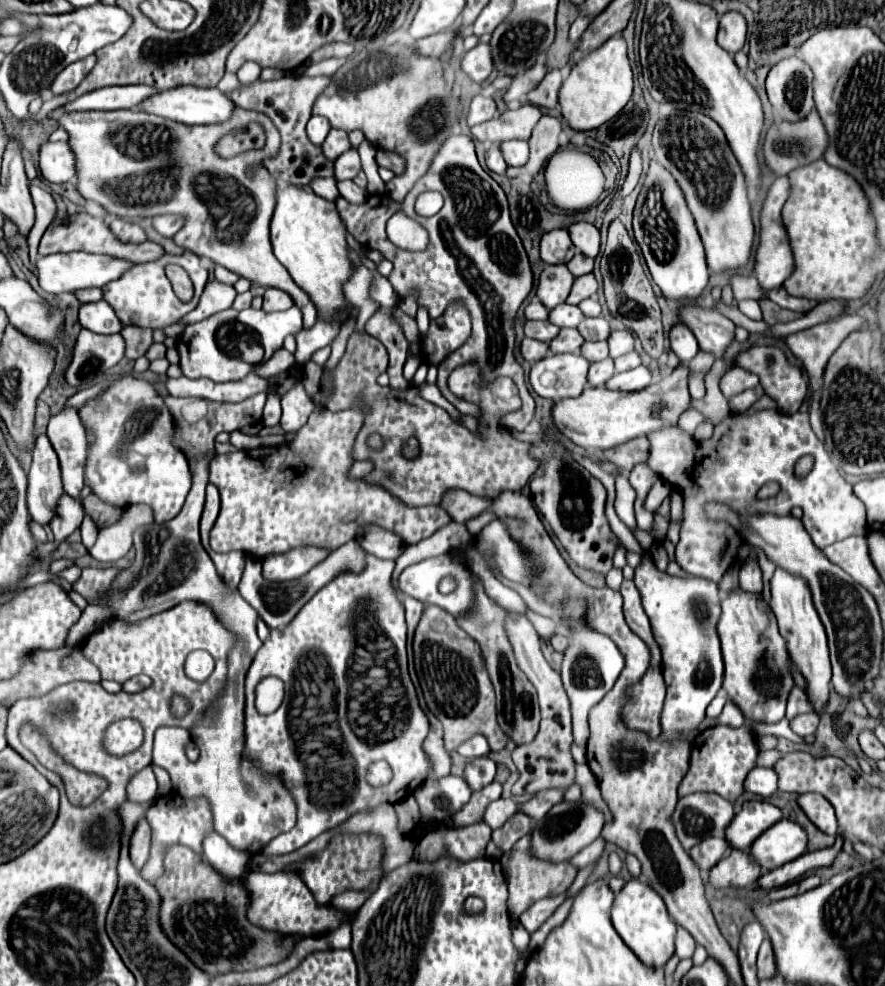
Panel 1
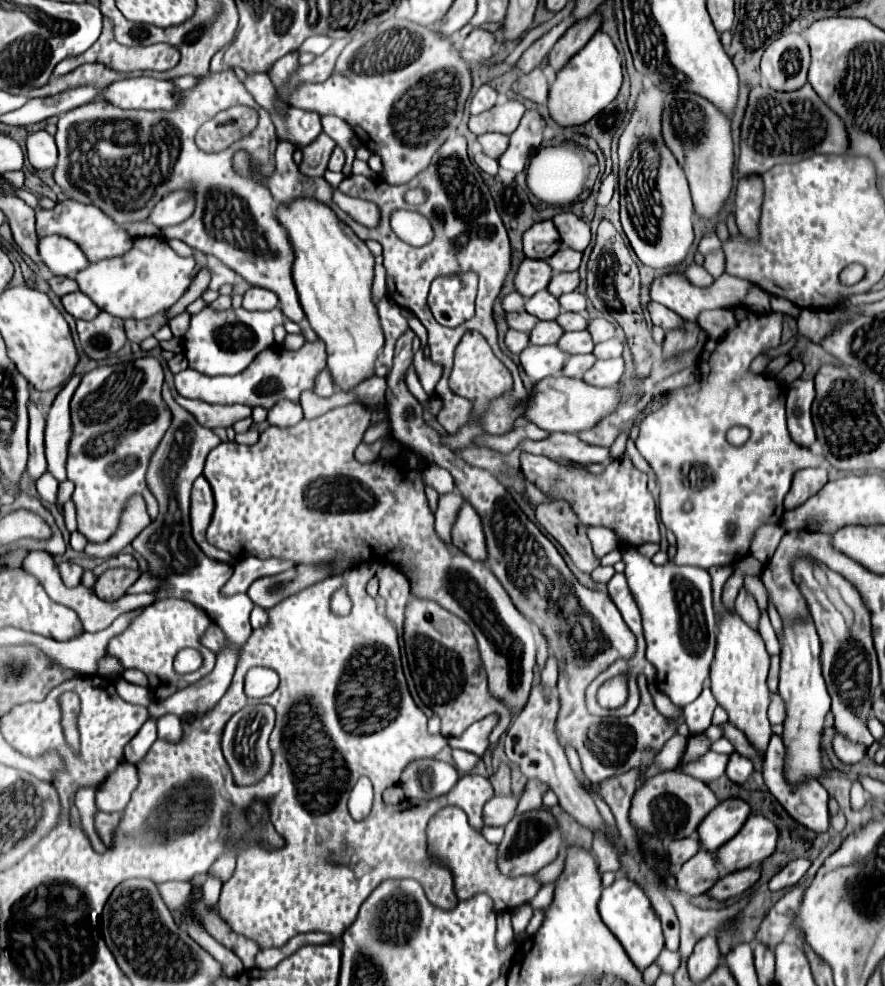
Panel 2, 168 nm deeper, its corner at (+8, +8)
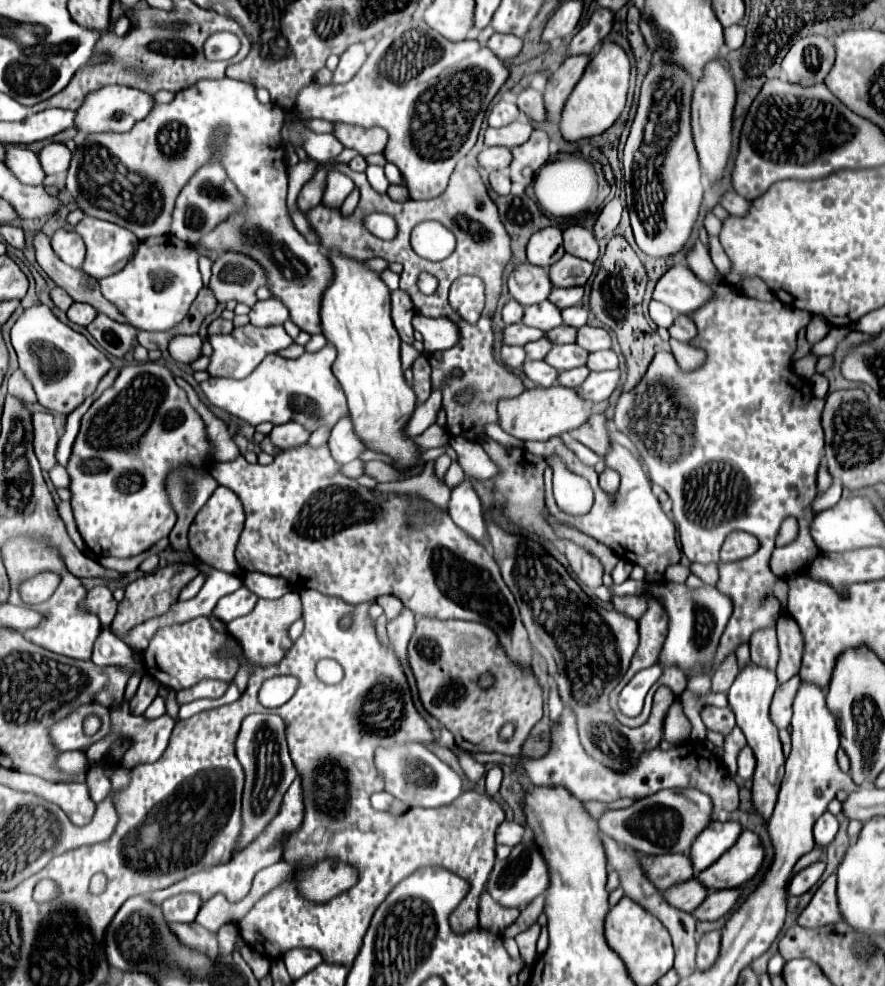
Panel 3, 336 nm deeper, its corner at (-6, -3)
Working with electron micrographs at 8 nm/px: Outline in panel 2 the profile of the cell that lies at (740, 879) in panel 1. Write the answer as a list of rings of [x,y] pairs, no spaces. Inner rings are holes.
[[[708,850],[698,852],[698,856],[690,858],[676,874],[678,890],[690,896],[706,894],[718,880],[720,880],[720,870],[716,862],[716,854]]]

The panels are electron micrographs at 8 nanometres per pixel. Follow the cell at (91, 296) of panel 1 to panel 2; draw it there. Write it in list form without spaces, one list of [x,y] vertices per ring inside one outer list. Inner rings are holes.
[[[50,276],[50,278],[48,278],[48,284],[50,284],[50,288],[52,288],[58,296],[66,296],[66,294],[78,290],[78,282],[76,282],[76,280],[72,280],[72,278],[62,278],[62,276]]]

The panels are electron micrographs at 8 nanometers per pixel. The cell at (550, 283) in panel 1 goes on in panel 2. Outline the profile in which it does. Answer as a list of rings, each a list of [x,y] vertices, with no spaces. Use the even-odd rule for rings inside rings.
[[[524,258],[516,278],[514,278],[514,286],[516,290],[528,300],[530,296],[534,296],[540,290],[546,290],[548,284],[552,280],[552,268],[548,266],[546,260],[532,260],[532,258]]]

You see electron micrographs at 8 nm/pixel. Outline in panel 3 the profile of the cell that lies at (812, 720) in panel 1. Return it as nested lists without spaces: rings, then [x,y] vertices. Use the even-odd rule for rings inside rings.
[[[792,677],[790,681],[778,685],[772,707],[770,707],[770,719],[778,729],[786,729],[792,719],[792,699],[796,695],[796,687],[800,685],[800,677]]]

